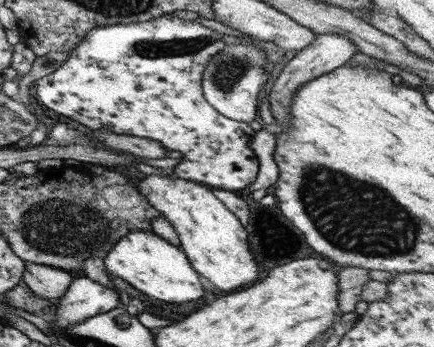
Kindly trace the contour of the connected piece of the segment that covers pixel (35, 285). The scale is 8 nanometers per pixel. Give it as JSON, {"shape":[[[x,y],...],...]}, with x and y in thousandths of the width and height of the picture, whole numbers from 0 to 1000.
{"shape":[[[55,755],[48,798],[55,818],[90,859],[136,862],[171,790],[111,764]]]}

